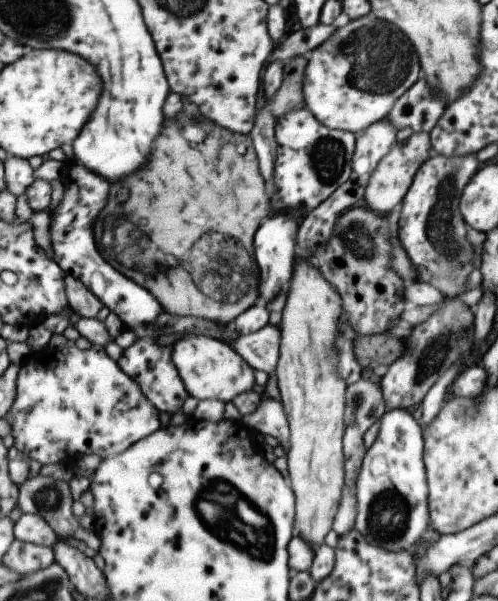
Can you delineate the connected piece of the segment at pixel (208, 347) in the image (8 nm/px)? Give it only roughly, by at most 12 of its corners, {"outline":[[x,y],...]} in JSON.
{"outline":[[188,333],[172,357],[190,396],[232,402],[255,368],[223,339]]}

